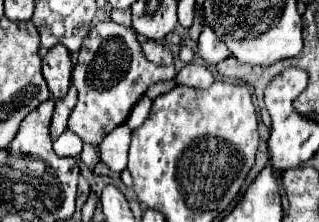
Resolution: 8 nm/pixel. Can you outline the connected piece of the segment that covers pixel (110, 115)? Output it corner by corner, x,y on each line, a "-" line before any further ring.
100,22
86,36
72,72
72,82
78,88
78,102
70,114
68,128
84,142
98,144
114,126
126,122
132,106
152,84
174,76
174,68
160,68
144,58
132,28
116,22

